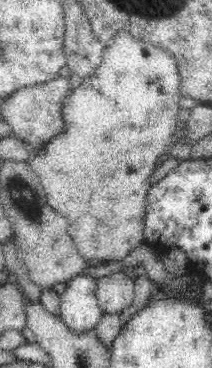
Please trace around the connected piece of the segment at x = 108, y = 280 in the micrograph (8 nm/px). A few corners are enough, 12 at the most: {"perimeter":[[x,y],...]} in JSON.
{"perimeter":[[121,271],[97,279],[104,314],[133,304],[134,282]]}

